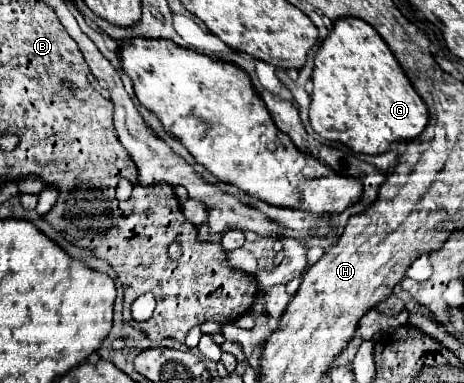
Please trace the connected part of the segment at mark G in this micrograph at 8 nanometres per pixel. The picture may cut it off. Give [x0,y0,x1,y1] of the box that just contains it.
[309,18,429,154]

